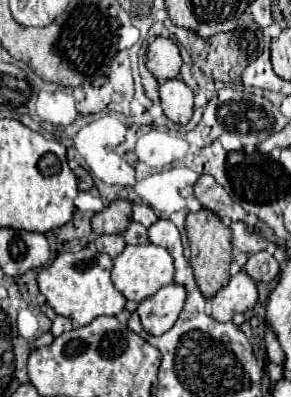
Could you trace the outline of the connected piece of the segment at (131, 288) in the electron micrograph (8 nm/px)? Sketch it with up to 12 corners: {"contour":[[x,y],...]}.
{"contour":[[152,242],[114,258],[112,282],[142,302],[174,280],[172,256]]}

